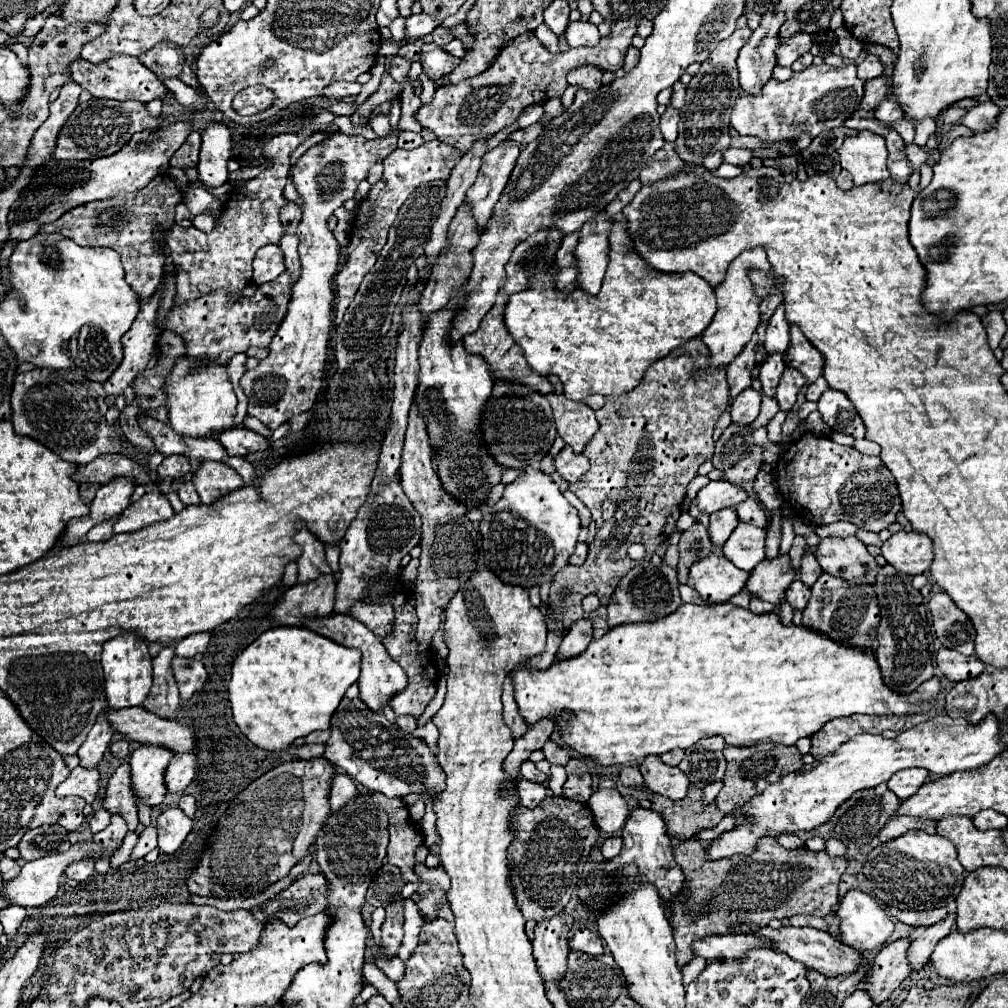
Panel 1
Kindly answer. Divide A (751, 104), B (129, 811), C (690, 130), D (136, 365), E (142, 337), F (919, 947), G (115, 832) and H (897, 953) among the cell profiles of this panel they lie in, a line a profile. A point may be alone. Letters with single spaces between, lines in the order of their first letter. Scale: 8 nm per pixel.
A
B
C
D E
F
G
H

